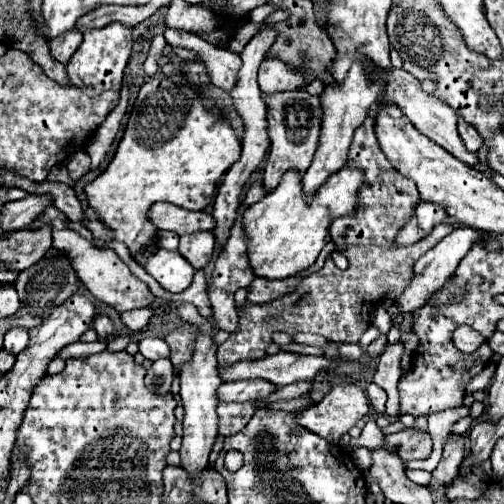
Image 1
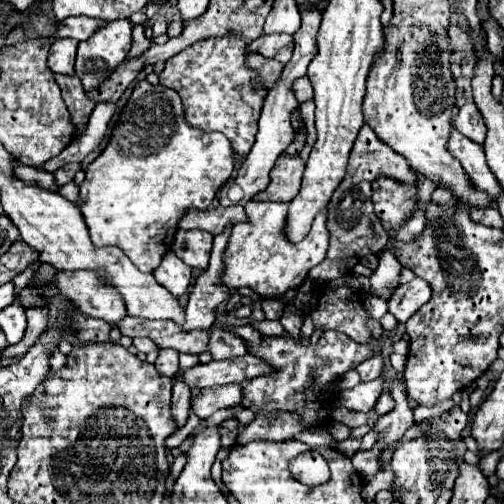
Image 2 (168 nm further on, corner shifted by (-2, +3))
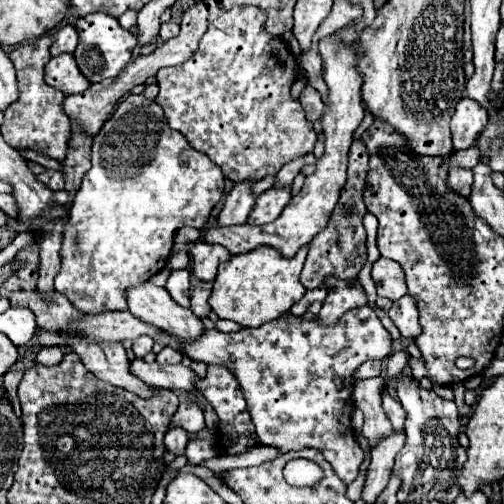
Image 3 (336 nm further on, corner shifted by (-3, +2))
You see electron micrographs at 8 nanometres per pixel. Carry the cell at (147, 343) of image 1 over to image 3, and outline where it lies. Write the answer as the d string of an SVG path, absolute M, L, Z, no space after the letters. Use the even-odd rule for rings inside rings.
M142 335L142 337L134 339L134 343L132 343L132 351L134 351L134 355L136 355L136 357L144 357L146 353L150 353L150 351L152 351L152 345L154 345L152 337Z

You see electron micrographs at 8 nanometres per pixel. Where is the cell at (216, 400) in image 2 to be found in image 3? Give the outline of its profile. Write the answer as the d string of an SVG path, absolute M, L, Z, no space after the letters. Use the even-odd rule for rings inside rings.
M196 401L180 403L168 427L182 427L184 431L192 431L192 433L204 429L204 415L202 415L200 405Z

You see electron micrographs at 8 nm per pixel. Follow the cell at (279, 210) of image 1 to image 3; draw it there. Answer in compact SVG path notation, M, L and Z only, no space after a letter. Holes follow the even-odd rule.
M258 247L248 255L234 255L228 263L218 267L218 277L210 295L212 311L220 319L230 319L242 327L260 327L262 323L284 315L306 293L304 285L300 283L306 253L308 247L302 247L296 257L284 259L270 247Z

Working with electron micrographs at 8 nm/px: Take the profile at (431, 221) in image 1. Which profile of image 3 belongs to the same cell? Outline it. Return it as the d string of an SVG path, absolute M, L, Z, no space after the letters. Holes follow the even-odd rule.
M452 167L448 171L448 185L456 189L456 193L468 197L472 191L472 171L464 167Z

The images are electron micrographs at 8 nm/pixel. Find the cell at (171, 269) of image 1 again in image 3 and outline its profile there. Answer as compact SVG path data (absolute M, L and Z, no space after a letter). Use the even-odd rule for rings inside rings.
M186 269L172 271L166 283L166 291L170 297L182 307L190 307L190 273Z

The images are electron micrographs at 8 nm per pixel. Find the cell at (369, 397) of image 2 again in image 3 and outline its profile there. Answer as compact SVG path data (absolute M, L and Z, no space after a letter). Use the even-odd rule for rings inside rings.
M396 351L390 355L388 363L386 363L386 381L400 375L402 369L408 365L408 355L404 351Z

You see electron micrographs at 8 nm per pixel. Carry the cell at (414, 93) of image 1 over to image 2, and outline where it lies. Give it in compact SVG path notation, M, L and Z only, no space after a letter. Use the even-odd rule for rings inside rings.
M455 126L451 128L451 136L447 142L447 150L461 162L461 166L467 170L467 176L471 178L471 182L475 182L475 186L479 186L479 190L487 190L495 200L501 192L501 186L497 182L497 178L491 174L487 162L485 162L485 154L483 154L483 146L477 142L471 142L469 138L465 138Z

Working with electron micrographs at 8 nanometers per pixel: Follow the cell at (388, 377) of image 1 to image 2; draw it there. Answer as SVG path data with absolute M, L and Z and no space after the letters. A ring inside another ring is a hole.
M393 378L389 382L391 386L391 396L395 400L395 408L383 416L379 416L375 428L379 430L379 442L381 450L393 444L403 436L403 432L413 424L413 412L407 404L407 390L399 378Z

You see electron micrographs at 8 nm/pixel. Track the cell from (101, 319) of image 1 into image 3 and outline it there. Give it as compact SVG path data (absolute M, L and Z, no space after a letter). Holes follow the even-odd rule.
M128 95L120 101L112 117L92 139L90 161L92 167L82 179L64 227L62 269L56 275L54 287L82 313L124 311L128 307L126 291L166 267L174 233L184 225L200 225L202 229L208 223L212 209L224 195L224 175L216 163L194 151L178 131L172 131L158 103L144 95Z

